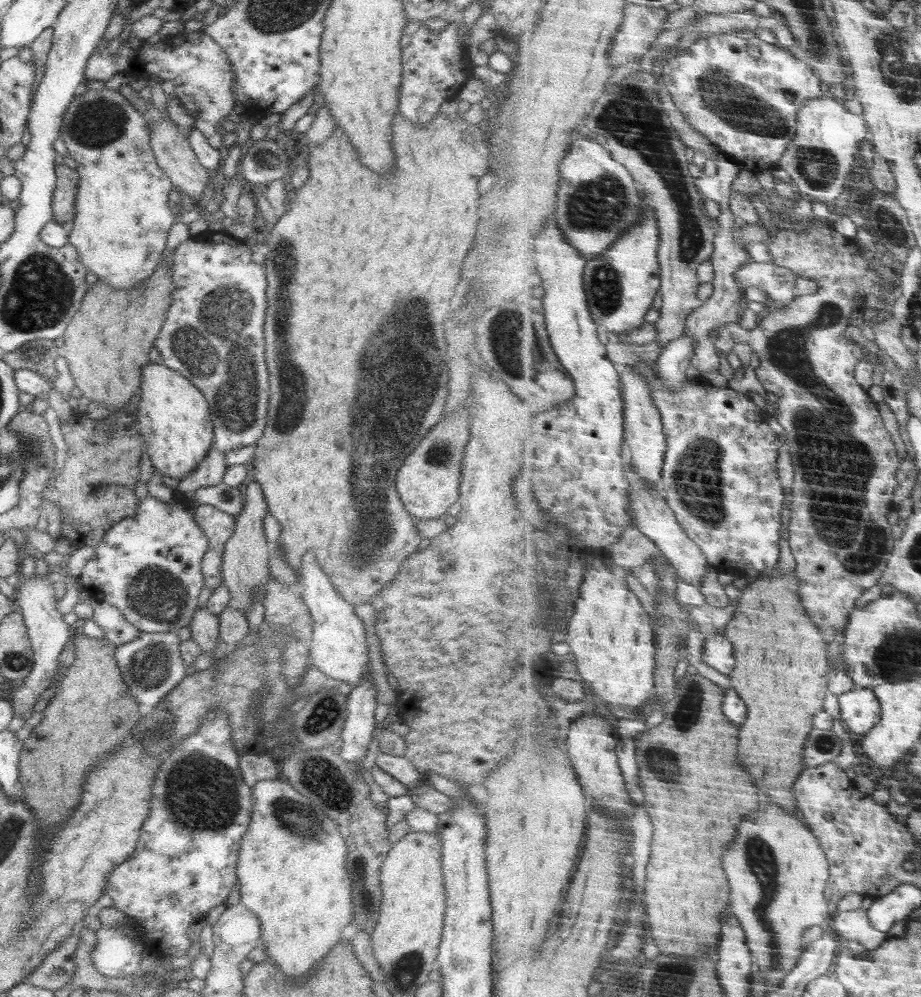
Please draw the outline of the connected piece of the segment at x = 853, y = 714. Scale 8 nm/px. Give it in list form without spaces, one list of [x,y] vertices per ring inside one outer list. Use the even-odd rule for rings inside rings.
[[[856,688],[839,699],[843,720],[854,733],[866,735],[883,720],[883,703],[875,689]]]

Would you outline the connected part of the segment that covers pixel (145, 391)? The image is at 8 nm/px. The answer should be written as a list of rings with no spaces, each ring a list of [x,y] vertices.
[[[150,361],[141,368],[140,402],[132,410],[152,466],[166,476],[181,479],[204,462],[213,445],[213,425],[204,395],[187,378],[166,365]]]

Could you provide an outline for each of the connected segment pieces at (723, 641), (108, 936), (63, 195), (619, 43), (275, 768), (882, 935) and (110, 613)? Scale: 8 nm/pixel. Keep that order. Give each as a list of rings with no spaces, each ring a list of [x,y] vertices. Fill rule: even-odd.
[[[722,628],[712,633],[704,641],[703,654],[700,656],[704,662],[718,670],[721,674],[732,674],[736,668],[736,656],[734,656],[734,644],[726,636],[726,630]]]
[[[102,926],[95,934],[98,942],[91,959],[100,974],[126,978],[142,971],[140,960],[145,947],[140,940],[132,940],[117,927]]]
[[[56,164],[56,190],[52,196],[53,220],[66,223],[72,221],[76,212],[75,199],[78,196],[80,175],[76,169],[67,165]]]
[[[629,4],[626,21],[616,36],[612,62],[616,66],[632,64],[646,56],[658,36],[665,30],[671,12],[662,8],[650,8],[640,4]]]
[[[240,754],[239,769],[243,781],[251,788],[259,780],[274,780],[280,777],[279,761],[270,754]]]
[[[866,908],[840,912],[831,922],[831,926],[844,944],[847,941],[858,940],[869,950],[878,949],[890,940],[888,933],[878,930],[872,924]]]
[[[94,598],[88,603],[93,608],[91,619],[102,628],[105,638],[113,645],[126,644],[138,638],[140,630],[130,624],[115,606]]]

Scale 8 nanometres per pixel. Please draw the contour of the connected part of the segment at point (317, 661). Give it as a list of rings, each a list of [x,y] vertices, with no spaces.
[[[306,553],[302,557],[300,576],[294,583],[294,588],[308,607],[313,620],[309,664],[326,677],[342,681],[352,688],[357,687],[364,677],[370,675],[368,647],[362,619],[354,613],[353,606],[336,592],[335,586],[330,584],[328,576],[320,568],[312,553]]]

